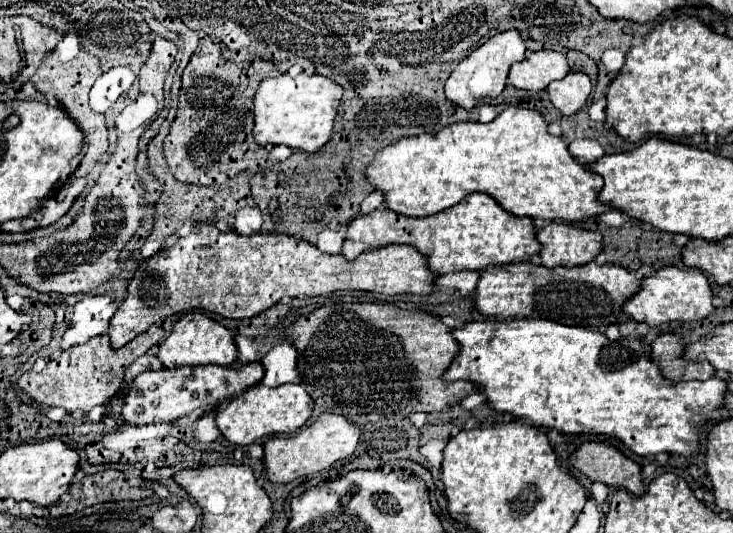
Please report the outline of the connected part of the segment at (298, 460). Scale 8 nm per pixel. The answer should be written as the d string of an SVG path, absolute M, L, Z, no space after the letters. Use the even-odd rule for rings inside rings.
M322 413L316 421L300 429L300 433L294 433L292 437L272 437L264 443L264 465L268 479L272 483L290 483L302 475L328 469L332 463L346 459L354 453L358 437L360 429L350 421L346 421L342 415Z

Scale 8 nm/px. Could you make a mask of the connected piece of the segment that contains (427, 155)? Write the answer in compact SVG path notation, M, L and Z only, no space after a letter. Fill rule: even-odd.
M506 107L486 125L478 121L458 121L438 133L402 137L374 155L372 163L366 167L366 179L370 185L374 185L374 189L384 193L386 207L390 211L408 217L428 217L440 213L476 191L490 195L500 207L516 217L540 217L544 221L570 223L604 213L608 205L598 203L600 175L584 165L578 165L568 153L562 137L550 135L546 127L548 125L538 111Z

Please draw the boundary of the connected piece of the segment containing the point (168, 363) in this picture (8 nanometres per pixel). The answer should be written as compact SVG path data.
M188 313L180 321L174 323L172 333L160 343L158 355L156 355L164 367L180 367L180 365L230 365L238 357L238 349L234 345L232 333L216 323L210 317L204 317L202 313Z

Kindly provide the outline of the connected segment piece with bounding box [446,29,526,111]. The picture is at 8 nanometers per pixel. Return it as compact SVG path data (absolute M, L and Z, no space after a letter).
M516 29L490 37L484 45L474 49L464 61L460 61L454 67L454 71L450 73L450 77L446 81L446 97L450 101L454 101L456 105L464 107L466 111L474 109L476 105L480 105L488 99L496 99L506 87L506 77L508 77L512 63L522 61L524 53L526 53L526 47Z

